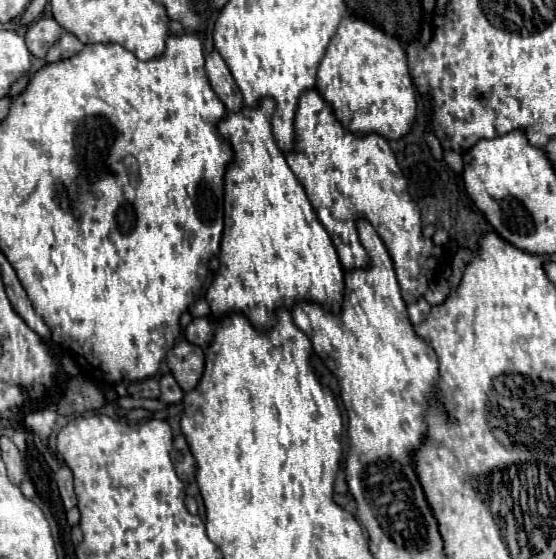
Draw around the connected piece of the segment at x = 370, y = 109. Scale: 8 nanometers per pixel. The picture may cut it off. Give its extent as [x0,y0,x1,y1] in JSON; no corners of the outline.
[316,19,416,139]

